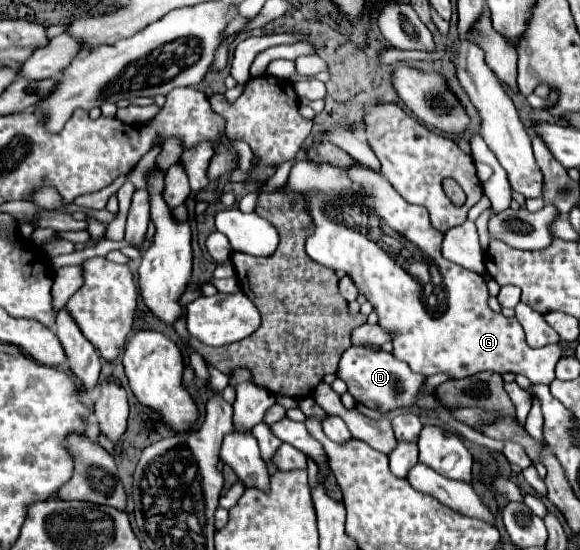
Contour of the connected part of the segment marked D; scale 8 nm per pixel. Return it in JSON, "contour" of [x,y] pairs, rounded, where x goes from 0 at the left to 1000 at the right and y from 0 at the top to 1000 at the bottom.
{"contour":[[[603,631],[593,638],[586,653],[586,671],[583,685],[600,700],[600,715],[624,736],[638,744],[655,744],[655,747],[676,747],[697,736],[734,736],[734,740],[752,740],[755,733],[745,725],[745,718],[717,725],[717,715],[731,693],[728,682],[717,682],[707,675],[707,667],[686,653],[676,649],[676,642],[666,642],[659,635],[638,635],[638,631]]]}

